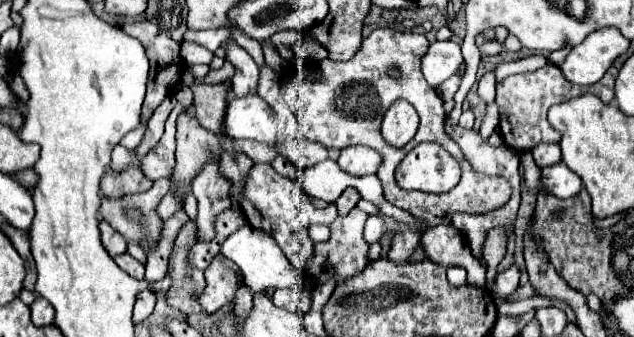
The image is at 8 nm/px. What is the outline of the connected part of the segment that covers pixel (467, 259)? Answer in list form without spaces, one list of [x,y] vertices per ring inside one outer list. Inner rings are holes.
[[[439,224],[421,236],[427,256],[443,266],[463,266],[471,286],[485,286],[487,268],[479,258],[473,258],[469,244],[452,224]]]

